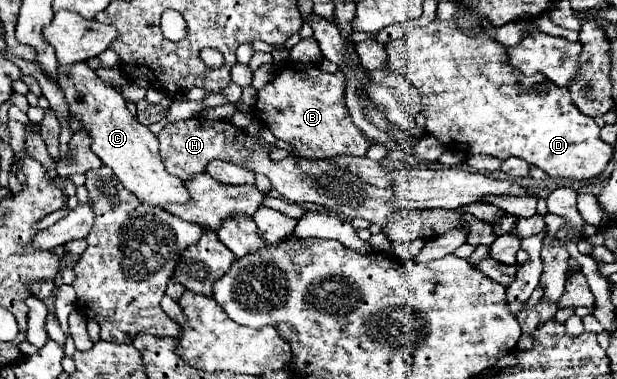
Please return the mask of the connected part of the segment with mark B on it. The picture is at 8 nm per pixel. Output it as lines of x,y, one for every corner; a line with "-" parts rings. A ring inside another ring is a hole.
293,64
257,92
253,110
275,138
293,144
295,156
301,158
327,158
335,154
365,156
373,146
349,116
343,72
327,74
315,64

